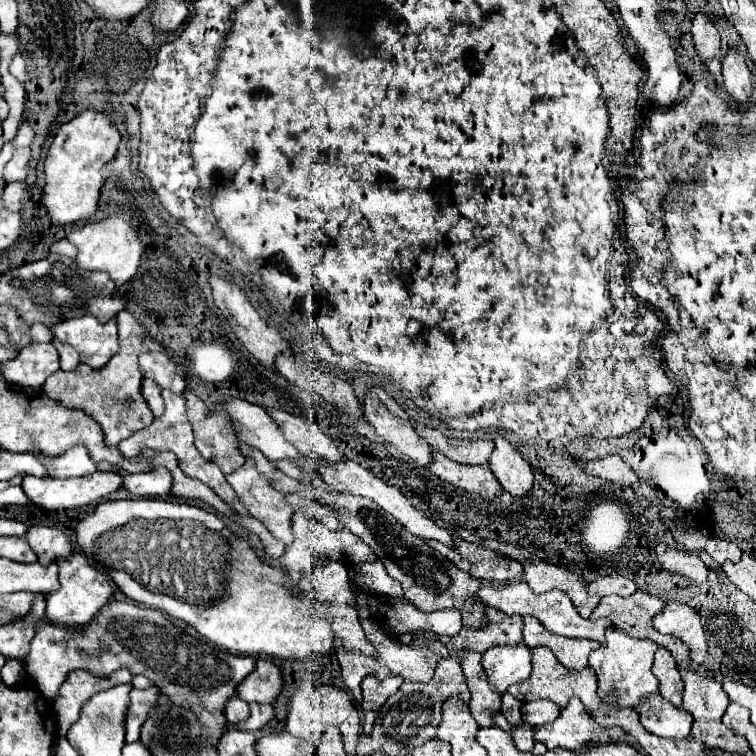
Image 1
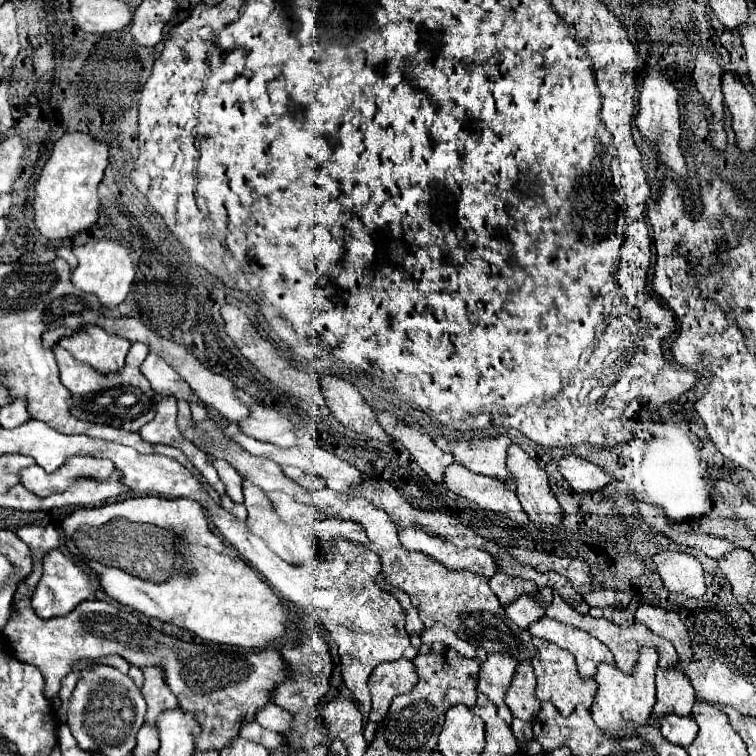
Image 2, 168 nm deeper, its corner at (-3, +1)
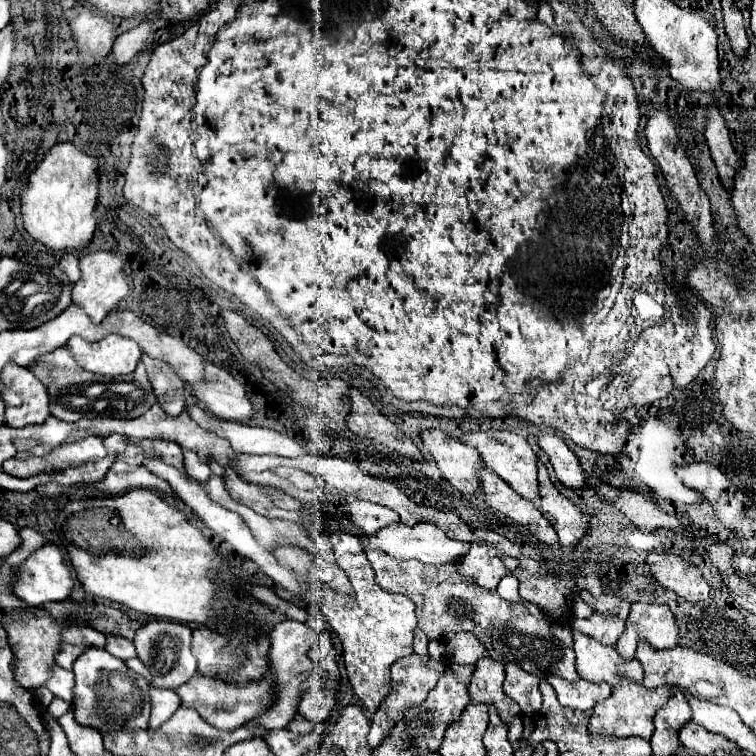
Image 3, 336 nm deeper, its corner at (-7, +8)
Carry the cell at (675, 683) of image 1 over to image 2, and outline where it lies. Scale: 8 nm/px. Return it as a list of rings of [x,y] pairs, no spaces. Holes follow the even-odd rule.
[[[673,666],[667,670],[657,668],[657,704],[651,712],[651,718],[653,714],[687,716],[691,714],[693,700],[695,700],[695,690],[689,678],[681,670],[675,670]]]

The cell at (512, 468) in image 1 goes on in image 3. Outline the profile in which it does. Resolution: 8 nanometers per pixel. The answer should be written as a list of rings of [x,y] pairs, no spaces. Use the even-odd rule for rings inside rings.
[[[539,461],[539,491],[541,491],[541,513],[555,527],[561,545],[565,549],[577,547],[579,541],[589,531],[587,517],[557,491],[557,487],[549,481],[545,465]]]

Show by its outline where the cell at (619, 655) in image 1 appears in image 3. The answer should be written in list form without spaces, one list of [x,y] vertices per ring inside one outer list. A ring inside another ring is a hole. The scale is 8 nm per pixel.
[[[623,679],[619,689],[613,689],[611,697],[597,703],[593,709],[593,717],[589,721],[589,731],[591,737],[597,735],[605,735],[605,737],[643,737],[643,739],[651,739],[655,727],[653,727],[653,717],[659,711],[659,707],[663,707],[663,703],[667,703],[669,697],[669,687],[661,685],[657,689],[645,689],[641,685],[629,683],[627,679]]]

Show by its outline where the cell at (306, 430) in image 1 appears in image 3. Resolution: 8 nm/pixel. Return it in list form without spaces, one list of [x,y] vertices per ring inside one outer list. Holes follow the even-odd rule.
[[[205,363],[205,375],[207,379],[203,379],[203,383],[195,383],[191,385],[191,393],[219,419],[227,419],[227,421],[241,421],[247,423],[253,417],[253,405],[245,395],[245,387],[233,379],[225,369],[213,365],[213,363]]]

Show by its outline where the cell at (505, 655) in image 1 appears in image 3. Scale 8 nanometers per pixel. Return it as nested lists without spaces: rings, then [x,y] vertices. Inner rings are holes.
[[[489,657],[479,659],[469,683],[469,697],[471,697],[471,703],[493,705],[501,721],[509,727],[509,741],[515,743],[521,739],[523,719],[521,719],[519,705],[513,703],[513,699],[509,699],[503,693],[503,687],[501,687],[503,679],[505,679],[503,661],[495,661]]]

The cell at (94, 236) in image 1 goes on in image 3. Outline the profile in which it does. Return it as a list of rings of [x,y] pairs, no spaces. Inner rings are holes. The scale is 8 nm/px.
[[[95,251],[95,253],[87,253],[79,259],[79,267],[81,267],[81,279],[79,283],[73,285],[73,291],[71,291],[71,299],[77,307],[81,307],[93,323],[101,323],[103,317],[117,309],[119,301],[129,293],[131,285],[129,285],[129,279],[125,275],[125,263],[127,259],[115,255],[115,253],[109,253],[109,251]]]

